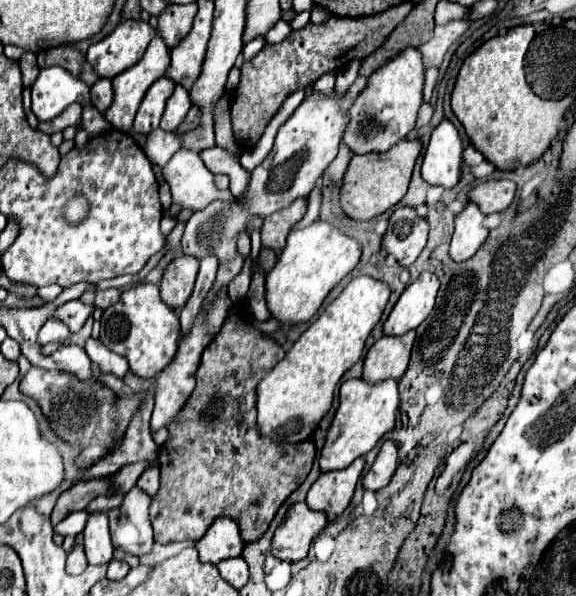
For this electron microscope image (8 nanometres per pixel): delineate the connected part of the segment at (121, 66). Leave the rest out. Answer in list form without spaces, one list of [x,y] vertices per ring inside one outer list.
[[[125,20],[87,50],[87,62],[99,78],[115,78],[137,64],[157,32],[143,20]]]

